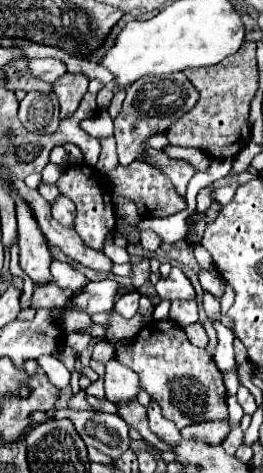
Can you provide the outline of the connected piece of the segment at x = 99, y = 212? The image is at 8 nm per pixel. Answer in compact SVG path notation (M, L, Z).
M82 163L82 165L70 165L68 169L64 169L64 173L56 181L56 185L61 194L72 197L76 203L74 229L80 235L80 239L84 241L84 245L88 245L96 251L102 251L106 237L112 235L112 231L116 228L116 213L110 197L108 177L104 173L96 173L94 167L88 167Z

